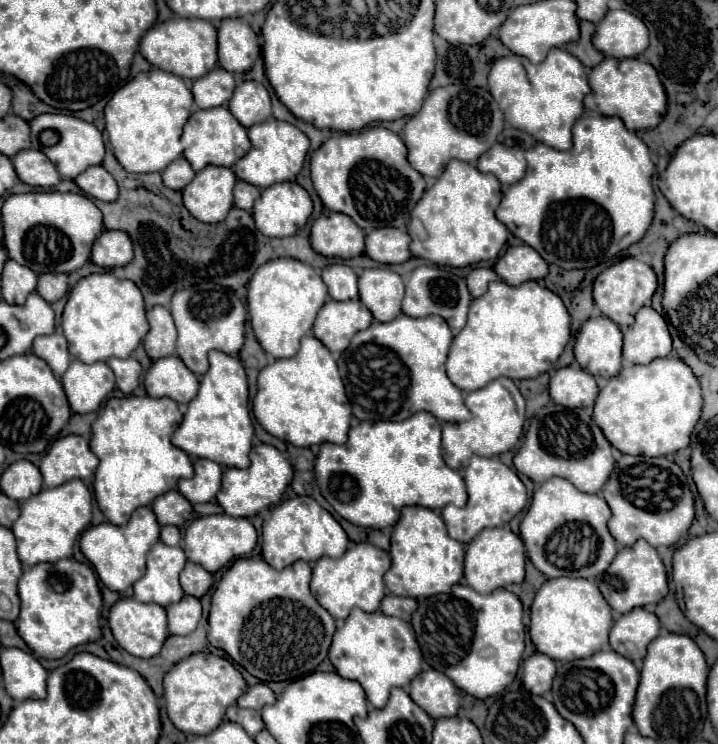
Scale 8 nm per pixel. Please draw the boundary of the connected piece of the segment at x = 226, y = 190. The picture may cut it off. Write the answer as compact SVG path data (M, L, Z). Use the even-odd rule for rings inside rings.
M206 166L204 170L196 172L194 180L182 190L184 196L184 206L190 210L192 216L196 216L202 222L222 222L226 218L226 214L230 212L232 204L234 204L234 184L236 184L236 176L230 168L224 166Z

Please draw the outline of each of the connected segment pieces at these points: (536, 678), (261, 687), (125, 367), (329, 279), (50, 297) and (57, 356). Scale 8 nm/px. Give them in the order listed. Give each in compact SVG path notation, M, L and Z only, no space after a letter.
M534 652L532 656L528 656L522 664L524 672L522 672L522 684L528 692L532 694L548 694L552 688L552 680L556 676L556 664L552 658L548 658L546 654Z
M260 682L256 686L250 686L246 690L246 694L242 694L238 698L240 708L252 708L252 710L260 710L262 706L274 704L274 702L276 702L276 694L264 682Z
M110 358L108 366L114 370L116 374L116 386L124 392L124 394L132 394L138 386L140 380L140 362L136 358Z
M330 264L322 270L322 280L334 300L358 298L358 276L346 264Z
M42 274L38 278L38 288L36 292L46 300L46 302L56 302L68 292L68 274Z
M48 334L48 336L36 338L32 352L44 362L48 362L48 366L52 366L52 372L56 374L56 378L60 378L70 364L68 344L62 334Z

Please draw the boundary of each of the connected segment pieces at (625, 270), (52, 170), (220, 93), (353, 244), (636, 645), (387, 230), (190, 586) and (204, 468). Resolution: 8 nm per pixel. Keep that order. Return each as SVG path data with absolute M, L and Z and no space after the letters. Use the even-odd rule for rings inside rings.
M624 258L610 268L606 268L596 280L594 280L594 302L598 304L600 312L614 320L620 326L630 326L634 322L634 314L650 302L652 294L658 288L658 276L652 266L638 258Z
M32 148L22 150L12 158L12 164L16 168L18 178L30 186L48 188L48 186L56 186L60 180L56 166L52 166L52 162L48 162L48 158L40 154L40 150L32 150Z
M218 66L216 70L210 70L206 76L194 80L192 94L194 94L194 102L200 108L214 108L226 104L234 88L236 88L234 74L228 74L228 70Z
M324 212L310 230L312 248L328 258L354 258L364 254L364 230L348 214Z
M636 608L622 614L610 630L610 646L618 654L630 658L638 668L642 666L648 644L658 636L660 620L646 608Z
M392 226L376 228L366 236L366 254L378 264L402 264L410 254L408 232Z
M186 562L184 570L180 572L180 584L186 594L202 598L208 592L208 588L212 586L212 574L206 568L202 568L200 564Z
M198 458L194 462L194 478L180 480L178 492L186 500L190 500L192 504L210 502L220 488L220 478L222 478L222 466L220 464L216 464L212 460Z

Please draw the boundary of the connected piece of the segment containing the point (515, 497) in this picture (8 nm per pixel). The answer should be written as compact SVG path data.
M472 456L470 464L464 472L466 488L468 488L468 504L464 508L448 504L442 510L442 518L446 522L448 534L468 544L476 534L480 534L482 528L494 528L508 524L524 506L526 506L526 486L520 482L520 478L498 458L484 458L484 456Z

